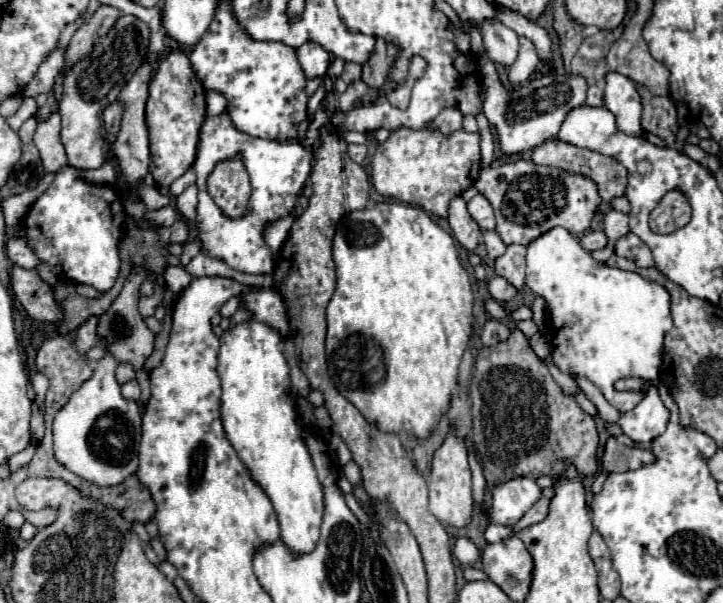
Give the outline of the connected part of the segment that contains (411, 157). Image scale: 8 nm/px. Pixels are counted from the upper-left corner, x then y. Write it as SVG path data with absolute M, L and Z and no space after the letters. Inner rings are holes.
M431 124L421 130L399 128L379 144L373 156L371 180L375 190L385 198L395 198L423 208L429 214L447 218L449 202L465 188L473 186L481 172L481 136L479 132L455 130L451 136L441 134Z

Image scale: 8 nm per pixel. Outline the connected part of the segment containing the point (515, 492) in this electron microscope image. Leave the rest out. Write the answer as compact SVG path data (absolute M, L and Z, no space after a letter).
M515 478L491 490L493 506L487 512L491 524L515 526L521 516L541 498L541 488L531 478Z

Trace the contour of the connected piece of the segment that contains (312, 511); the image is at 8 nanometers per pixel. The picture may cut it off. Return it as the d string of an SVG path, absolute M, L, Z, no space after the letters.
M247 320L227 328L221 334L221 352L217 372L221 376L221 418L229 442L237 450L239 458L245 462L253 480L261 484L273 502L273 508L281 526L281 540L295 552L303 554L313 550L319 538L319 526L323 518L323 490L317 480L315 466L307 452L303 438L299 436L299 424L295 414L295 400L291 396L289 362L285 358L285 338L265 322Z

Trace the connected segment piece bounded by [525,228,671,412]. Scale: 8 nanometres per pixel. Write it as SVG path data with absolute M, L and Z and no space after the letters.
M553 228L549 234L537 238L527 246L527 270L525 284L545 298L549 306L547 320L547 336L551 344L551 360L553 364L569 376L587 378L593 382L607 402L615 406L619 412L629 412L635 404L615 404L615 380L619 378L659 378L661 356L663 356L663 338L671 330L671 302L669 292L635 272L611 268L591 258L591 254L579 244L579 238L569 234L565 228Z

